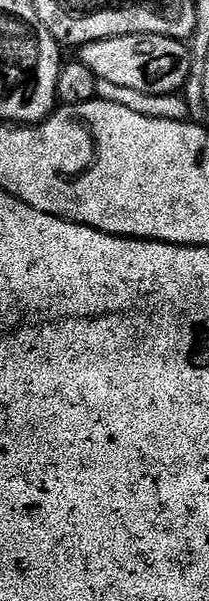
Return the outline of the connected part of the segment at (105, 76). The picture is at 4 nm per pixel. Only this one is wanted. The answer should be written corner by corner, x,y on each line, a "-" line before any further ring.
141,32
83,44
77,49
76,59
88,66
88,70
92,70
92,74
96,74
103,85
127,88
142,96
170,96
173,92
181,93
185,89
186,79
192,71
192,52
186,47
183,41

